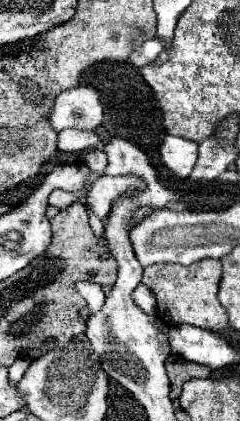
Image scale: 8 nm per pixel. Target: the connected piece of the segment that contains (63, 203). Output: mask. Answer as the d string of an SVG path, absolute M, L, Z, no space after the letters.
M84 185L82 189L78 189L78 191L72 191L72 193L70 193L70 191L56 189L56 191L52 191L52 193L50 193L50 199L48 199L48 203L50 203L50 205L54 205L56 209L64 211L64 209L68 209L72 203L80 201L82 197L86 197L88 189L90 189L90 185Z

